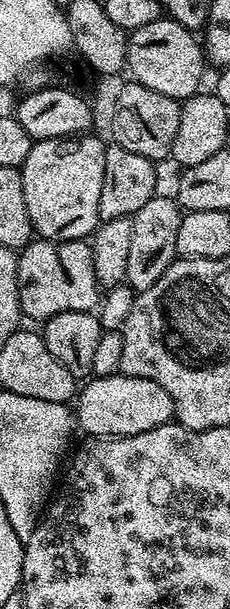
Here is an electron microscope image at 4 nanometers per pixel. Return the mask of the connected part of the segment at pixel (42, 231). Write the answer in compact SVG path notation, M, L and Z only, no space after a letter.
M94 135L56 137L34 141L27 159L21 164L23 199L27 203L27 215L33 224L34 234L43 241L84 241L101 221L99 215L99 191L103 191L103 167L105 166L104 140Z

